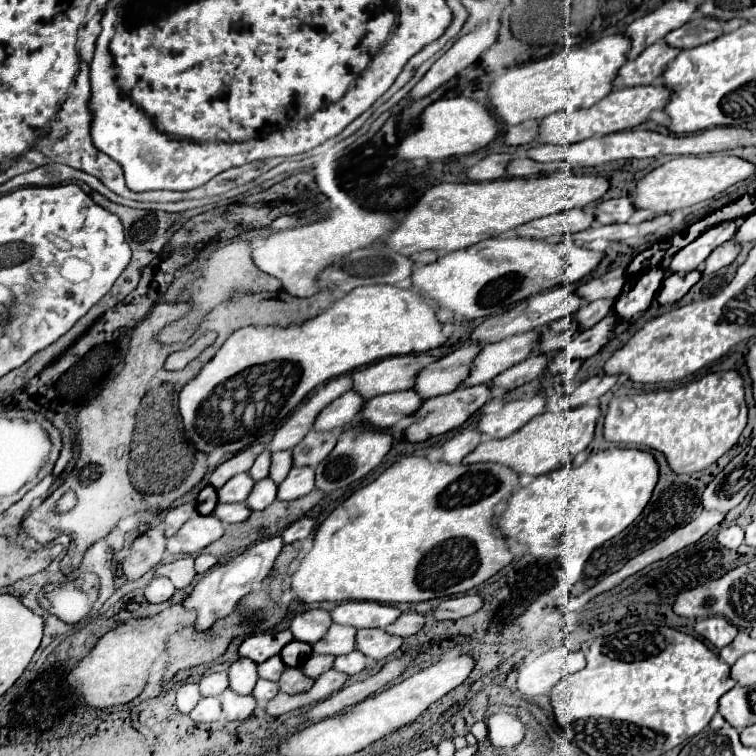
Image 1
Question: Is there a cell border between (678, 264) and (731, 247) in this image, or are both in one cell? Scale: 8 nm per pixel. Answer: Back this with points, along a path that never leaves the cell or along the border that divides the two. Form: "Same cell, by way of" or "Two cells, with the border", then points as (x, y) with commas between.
Two cells, with the border (700, 269), (703, 262), (705, 262), (709, 254), (717, 246), (733, 239)

